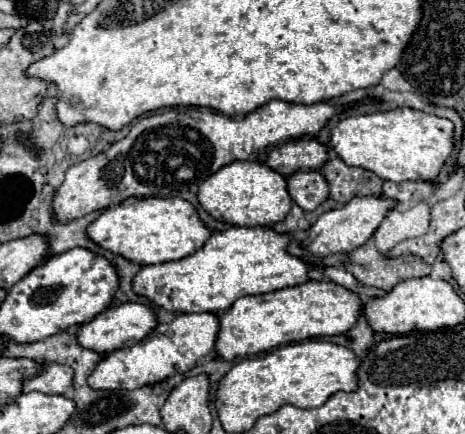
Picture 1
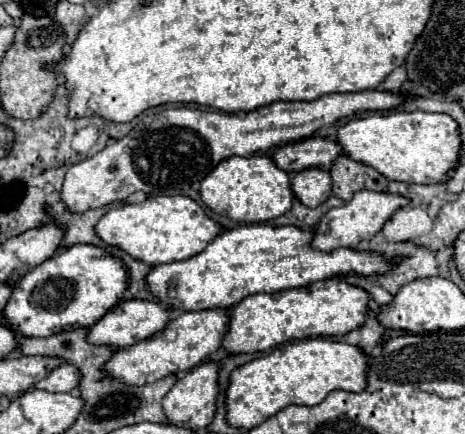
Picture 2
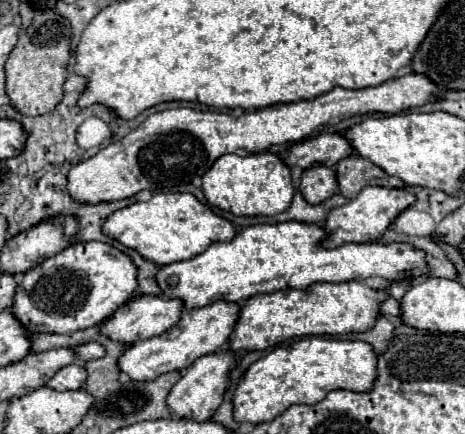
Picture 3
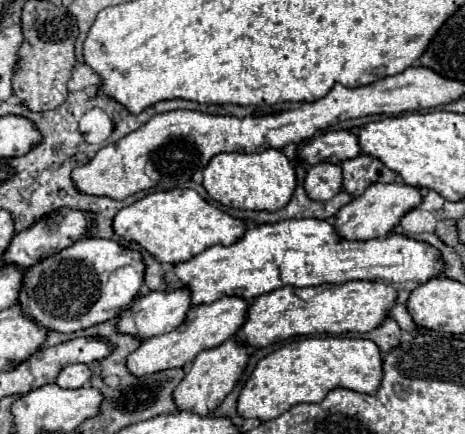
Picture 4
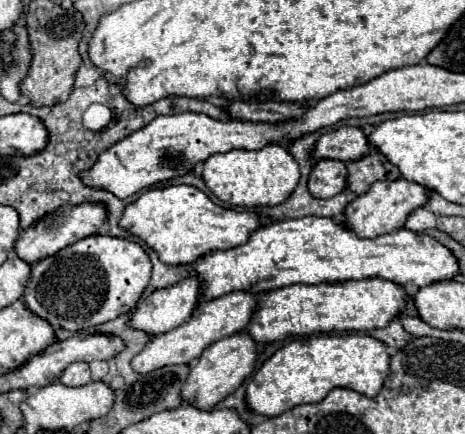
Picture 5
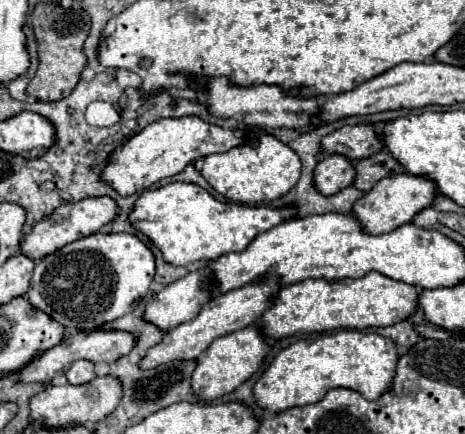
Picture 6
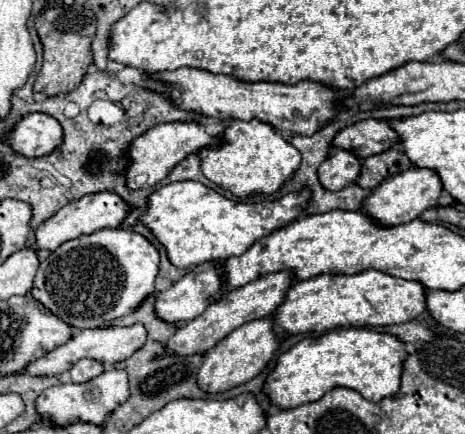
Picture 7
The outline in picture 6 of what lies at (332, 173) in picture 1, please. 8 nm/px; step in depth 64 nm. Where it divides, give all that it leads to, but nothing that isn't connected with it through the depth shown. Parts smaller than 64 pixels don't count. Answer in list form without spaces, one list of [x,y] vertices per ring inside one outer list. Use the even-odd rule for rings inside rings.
[[[386,150],[372,154],[368,158],[356,160],[354,166],[356,166],[354,186],[362,192],[372,190],[380,178],[388,178],[388,176],[396,176],[404,172],[404,166]]]

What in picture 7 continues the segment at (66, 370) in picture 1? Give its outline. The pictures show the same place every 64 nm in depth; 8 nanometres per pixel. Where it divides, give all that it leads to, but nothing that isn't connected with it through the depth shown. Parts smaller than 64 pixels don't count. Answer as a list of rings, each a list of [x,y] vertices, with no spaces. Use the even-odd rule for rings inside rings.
[[[82,358],[72,366],[70,376],[72,376],[72,382],[88,382],[88,380],[96,378],[102,372],[104,372],[104,364],[102,362],[90,360],[90,358]]]

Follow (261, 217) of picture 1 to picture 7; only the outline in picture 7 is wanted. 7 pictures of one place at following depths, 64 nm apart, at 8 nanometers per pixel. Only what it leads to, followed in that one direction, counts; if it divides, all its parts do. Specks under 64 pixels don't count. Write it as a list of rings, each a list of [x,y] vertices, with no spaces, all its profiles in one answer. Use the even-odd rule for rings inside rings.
[[[232,120],[222,132],[222,146],[212,148],[202,158],[202,172],[214,184],[244,198],[250,194],[272,194],[292,178],[300,166],[300,152],[286,142],[274,126],[262,120]]]

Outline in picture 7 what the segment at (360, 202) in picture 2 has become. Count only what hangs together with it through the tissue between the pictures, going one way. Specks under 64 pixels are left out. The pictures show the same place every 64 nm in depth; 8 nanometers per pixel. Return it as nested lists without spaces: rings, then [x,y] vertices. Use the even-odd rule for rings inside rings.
[[[414,166],[414,168],[408,168],[406,172],[386,178],[380,186],[376,186],[370,192],[370,196],[364,200],[364,208],[366,208],[366,214],[372,216],[374,220],[380,220],[380,224],[398,226],[398,224],[406,224],[406,222],[418,218],[424,210],[438,206],[438,198],[442,194],[442,190],[444,190],[444,186],[442,186],[442,180],[436,170]]]

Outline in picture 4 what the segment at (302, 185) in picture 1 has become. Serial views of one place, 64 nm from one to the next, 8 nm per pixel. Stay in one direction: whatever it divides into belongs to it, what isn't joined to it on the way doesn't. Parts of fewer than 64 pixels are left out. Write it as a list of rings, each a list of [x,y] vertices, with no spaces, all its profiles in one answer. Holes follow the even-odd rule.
[[[316,164],[308,168],[304,180],[306,194],[312,200],[330,200],[342,190],[342,168],[338,164]]]

